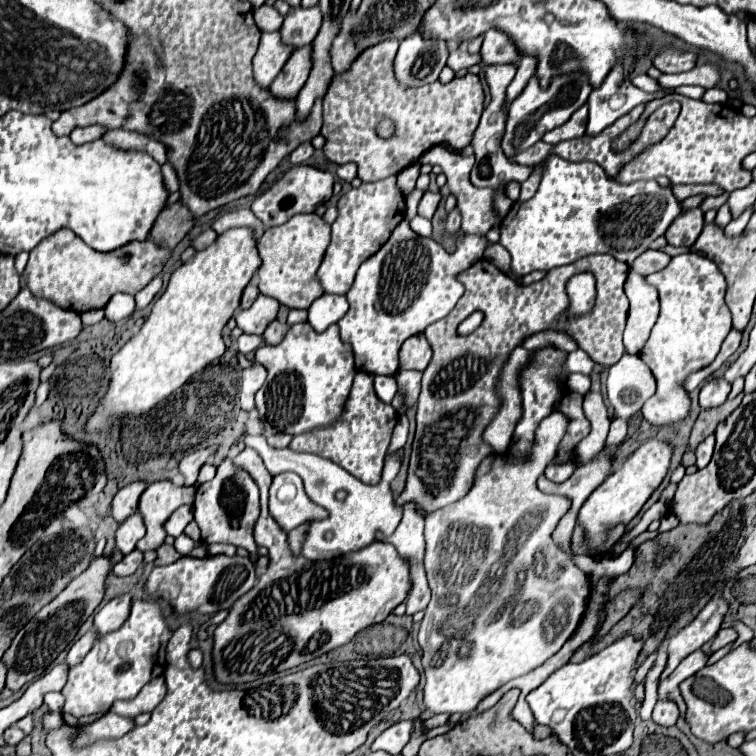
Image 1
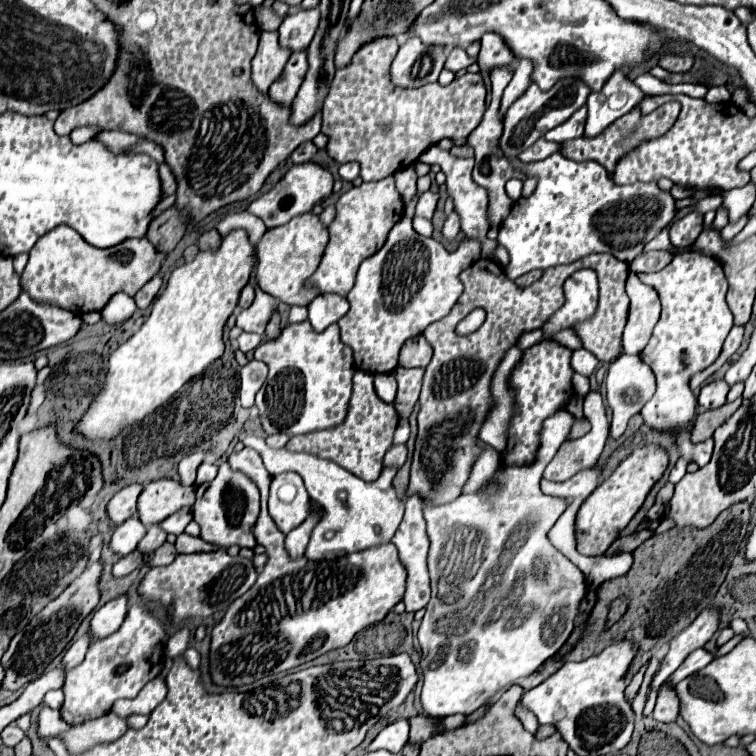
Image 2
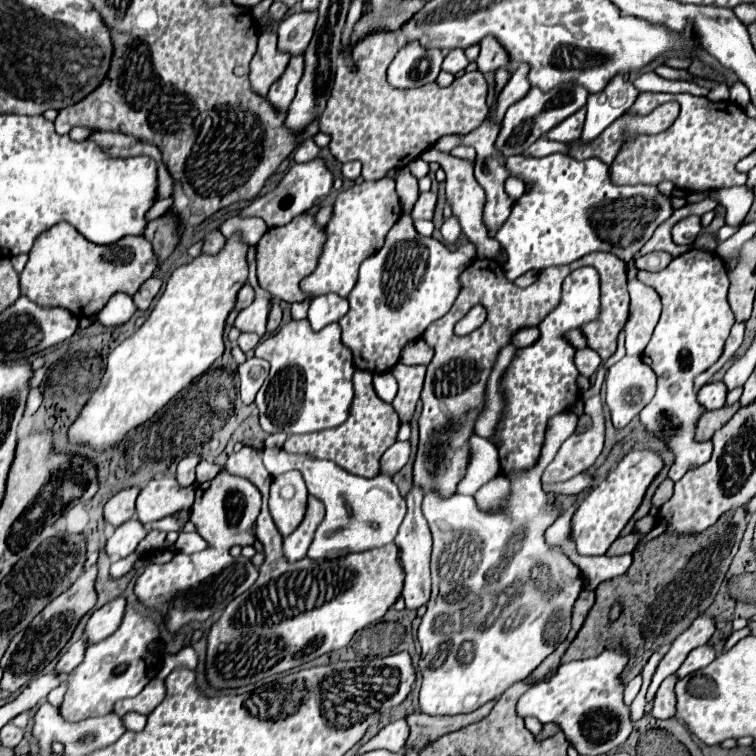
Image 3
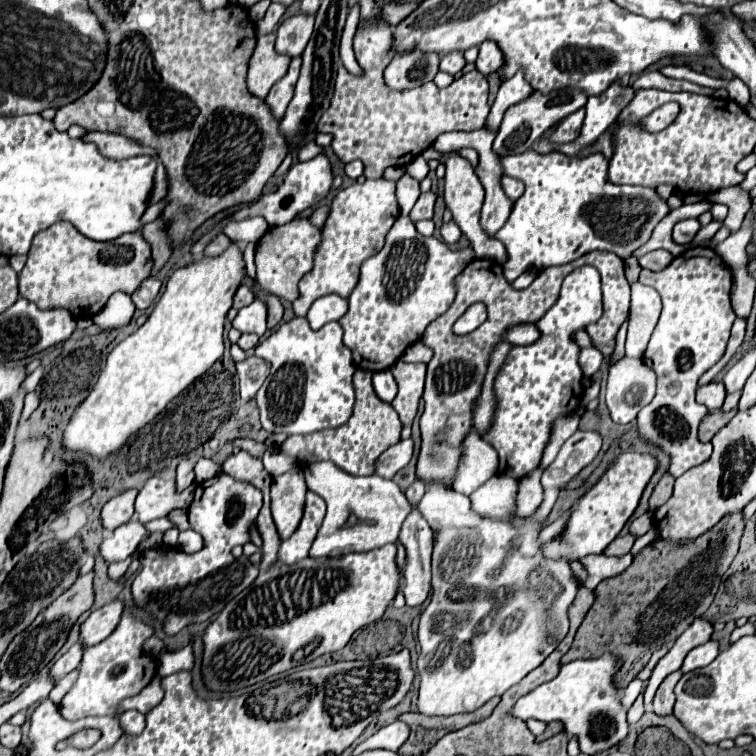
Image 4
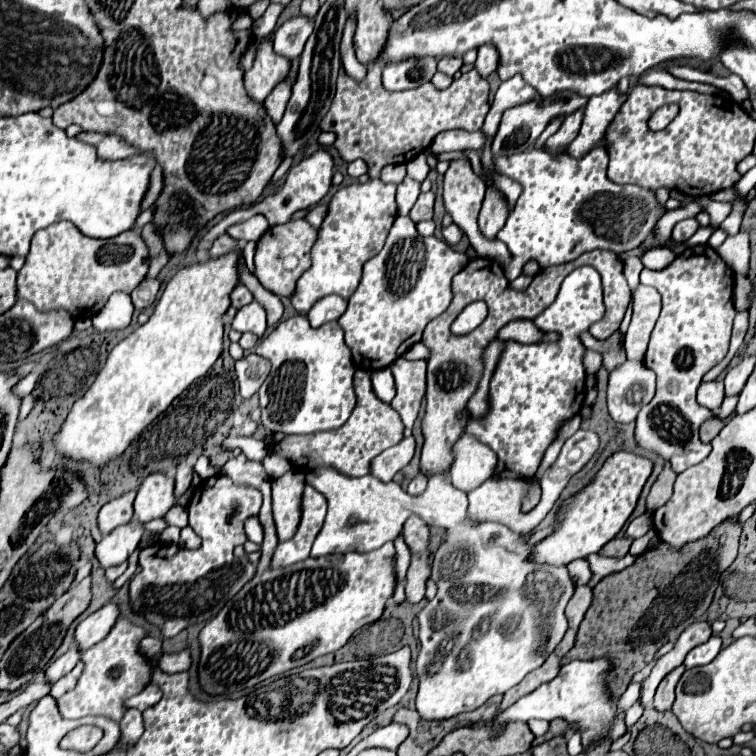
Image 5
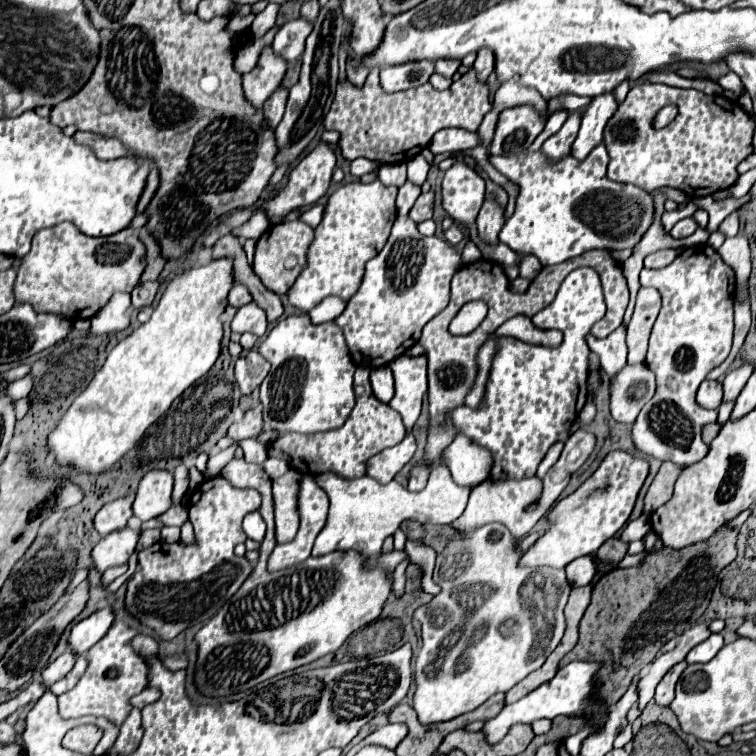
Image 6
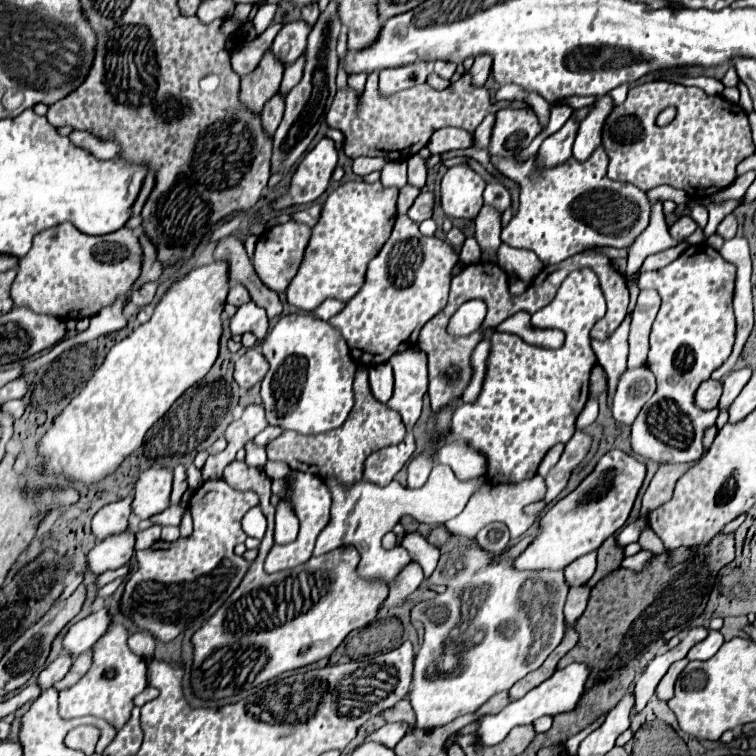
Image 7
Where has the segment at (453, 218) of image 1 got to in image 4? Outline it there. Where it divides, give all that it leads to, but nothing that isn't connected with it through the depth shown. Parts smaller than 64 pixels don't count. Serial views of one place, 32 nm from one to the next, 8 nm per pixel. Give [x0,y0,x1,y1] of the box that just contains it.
[442,220,462,244]

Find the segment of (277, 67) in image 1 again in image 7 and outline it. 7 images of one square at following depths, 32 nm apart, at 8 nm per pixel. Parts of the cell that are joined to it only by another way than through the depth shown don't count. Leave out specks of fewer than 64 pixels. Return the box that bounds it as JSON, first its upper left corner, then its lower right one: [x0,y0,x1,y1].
[240,50,284,116]

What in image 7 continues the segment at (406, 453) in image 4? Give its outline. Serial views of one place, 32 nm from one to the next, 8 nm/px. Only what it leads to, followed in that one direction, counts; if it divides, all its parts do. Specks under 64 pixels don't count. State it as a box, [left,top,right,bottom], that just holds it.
[364,434,416,486]

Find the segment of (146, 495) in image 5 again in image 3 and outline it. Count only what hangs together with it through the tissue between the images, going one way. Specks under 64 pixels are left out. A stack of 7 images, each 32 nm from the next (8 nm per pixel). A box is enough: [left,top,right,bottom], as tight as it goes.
[136,478,194,526]

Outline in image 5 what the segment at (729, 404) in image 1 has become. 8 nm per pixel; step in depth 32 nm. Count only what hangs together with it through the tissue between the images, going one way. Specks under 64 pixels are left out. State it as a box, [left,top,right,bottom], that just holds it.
[700,418,728,443]

